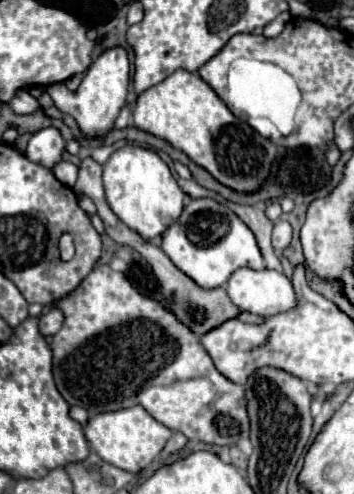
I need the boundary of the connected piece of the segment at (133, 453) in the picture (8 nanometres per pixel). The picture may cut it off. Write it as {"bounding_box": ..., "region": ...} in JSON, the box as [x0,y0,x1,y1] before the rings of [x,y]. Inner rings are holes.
{"bounding_box":[85,406,173,474],"region":[[[141,406],[91,416],[85,426],[85,438],[89,446],[93,446],[93,450],[99,454],[99,458],[103,458],[105,462],[111,462],[113,466],[119,466],[121,470],[135,472],[135,474],[153,462],[153,458],[163,450],[171,434],[173,432],[167,426],[157,422]]]}

